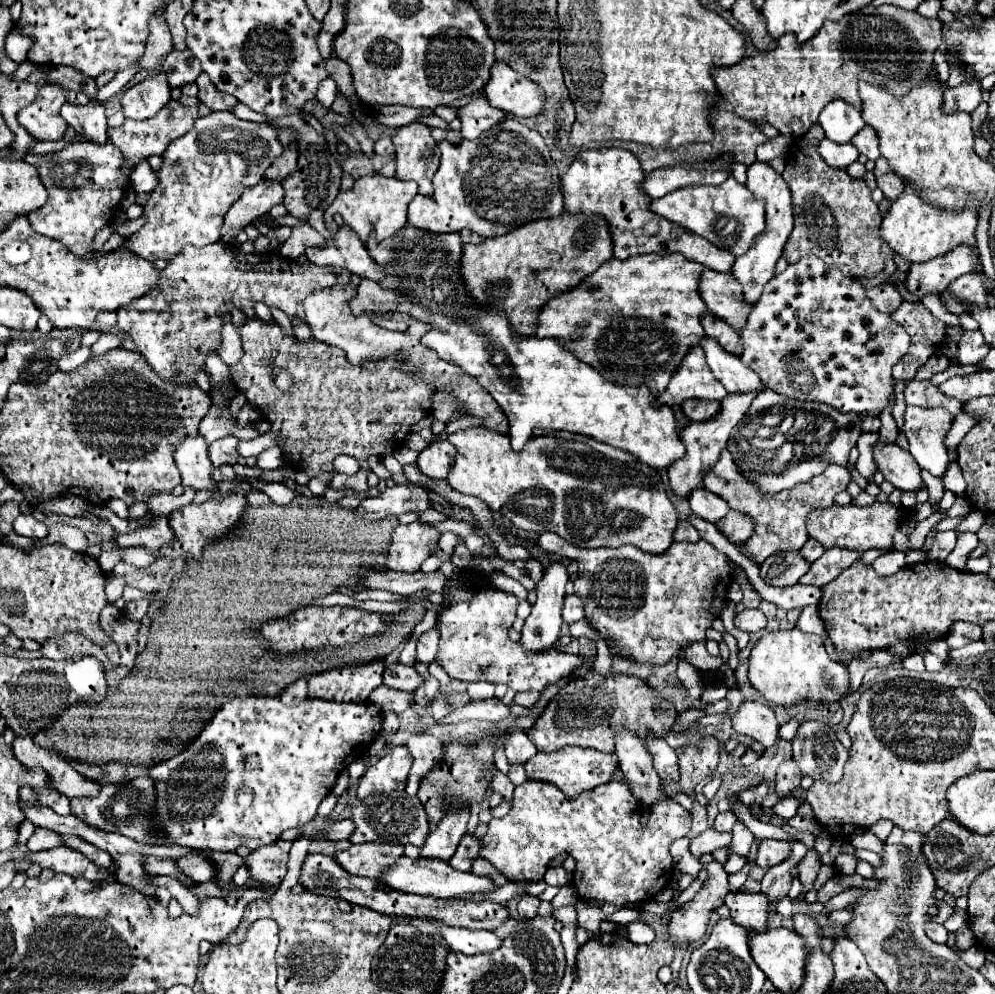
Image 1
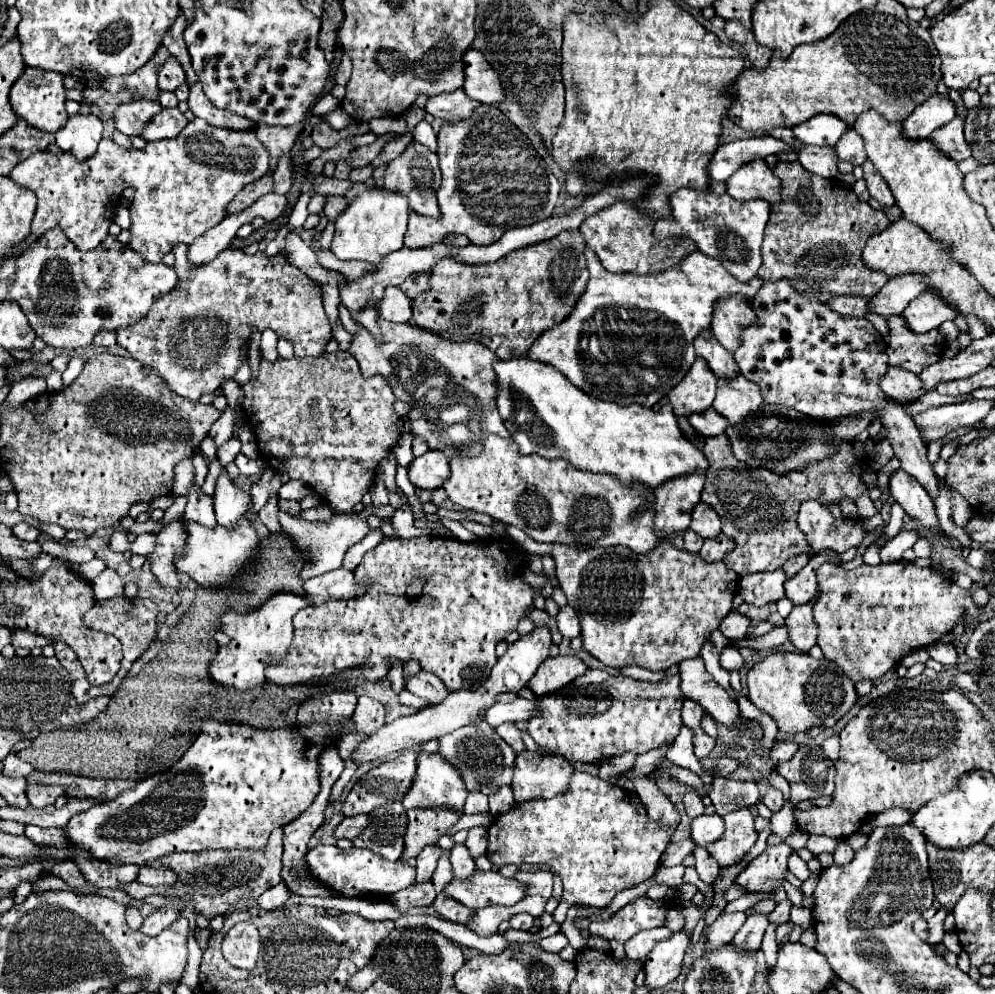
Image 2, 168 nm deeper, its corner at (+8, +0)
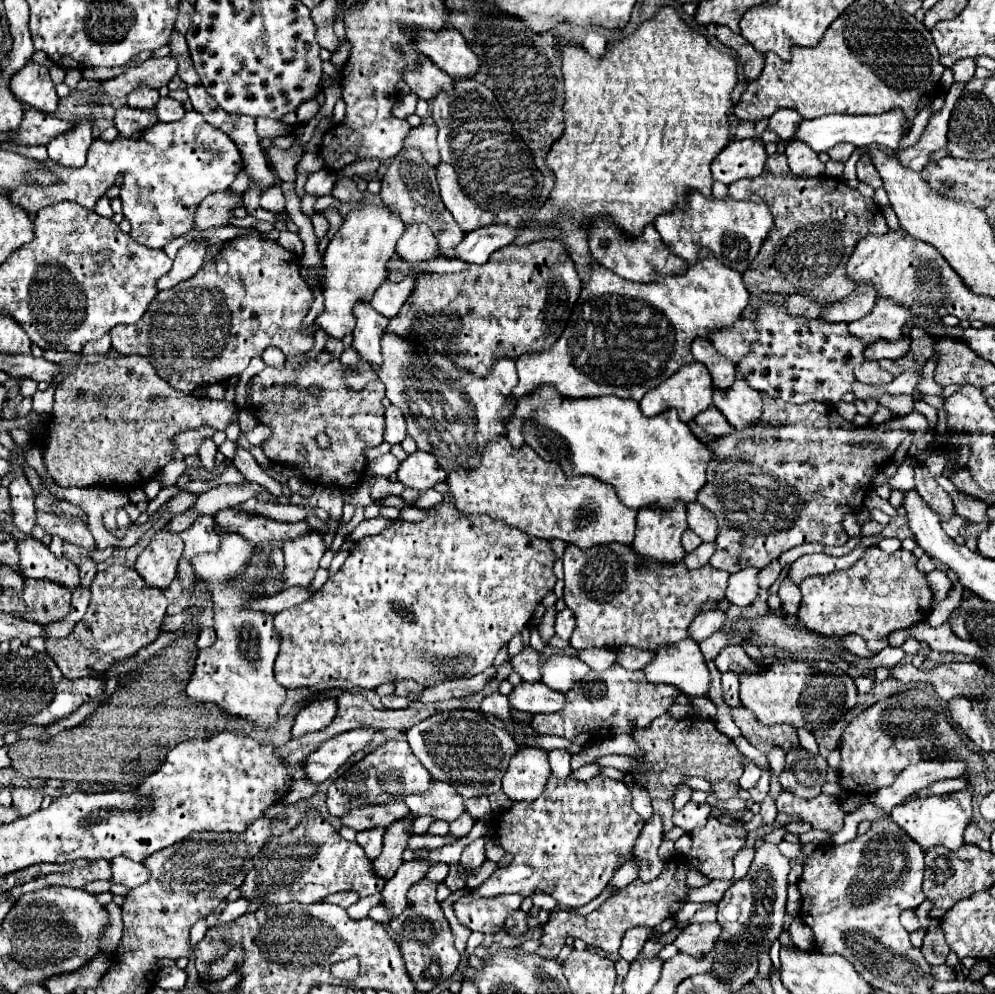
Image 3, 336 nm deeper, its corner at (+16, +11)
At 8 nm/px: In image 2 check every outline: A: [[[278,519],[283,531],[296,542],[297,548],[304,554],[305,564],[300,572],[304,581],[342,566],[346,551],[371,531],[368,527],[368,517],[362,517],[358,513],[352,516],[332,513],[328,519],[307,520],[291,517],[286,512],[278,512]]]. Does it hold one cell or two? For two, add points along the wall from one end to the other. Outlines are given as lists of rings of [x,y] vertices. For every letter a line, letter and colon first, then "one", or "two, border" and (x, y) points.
A: one

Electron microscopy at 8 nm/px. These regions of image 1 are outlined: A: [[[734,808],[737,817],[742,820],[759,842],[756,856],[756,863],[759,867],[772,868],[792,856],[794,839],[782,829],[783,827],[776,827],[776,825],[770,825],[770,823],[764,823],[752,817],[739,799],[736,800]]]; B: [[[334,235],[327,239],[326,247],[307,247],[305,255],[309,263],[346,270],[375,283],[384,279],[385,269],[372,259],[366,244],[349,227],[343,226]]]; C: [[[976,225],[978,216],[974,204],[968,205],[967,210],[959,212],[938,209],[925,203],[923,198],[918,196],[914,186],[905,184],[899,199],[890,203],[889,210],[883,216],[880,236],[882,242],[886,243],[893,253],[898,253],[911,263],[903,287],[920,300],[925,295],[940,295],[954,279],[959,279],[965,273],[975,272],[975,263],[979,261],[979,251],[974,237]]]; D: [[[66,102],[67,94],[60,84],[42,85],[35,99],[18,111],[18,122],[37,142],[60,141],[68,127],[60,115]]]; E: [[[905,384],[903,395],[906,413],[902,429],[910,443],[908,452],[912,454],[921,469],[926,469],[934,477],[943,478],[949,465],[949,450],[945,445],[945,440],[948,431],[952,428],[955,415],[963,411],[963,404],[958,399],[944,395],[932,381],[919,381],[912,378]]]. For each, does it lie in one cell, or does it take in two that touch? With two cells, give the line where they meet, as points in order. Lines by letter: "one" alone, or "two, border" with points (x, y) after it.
A: two, border (758, 841), (762, 838), (773, 838), (784, 839), (791, 843)
B: one
C: two, border (975, 245), (959, 244), (940, 256), (923, 262), (911, 263)
D: one
E: two, border (906, 406), (940, 407), (954, 416)

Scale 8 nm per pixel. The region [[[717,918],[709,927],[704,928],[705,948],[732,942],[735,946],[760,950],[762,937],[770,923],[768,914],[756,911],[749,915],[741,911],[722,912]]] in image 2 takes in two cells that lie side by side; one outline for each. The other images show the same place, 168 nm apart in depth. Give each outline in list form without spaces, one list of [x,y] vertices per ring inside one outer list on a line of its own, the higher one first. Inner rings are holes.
[[[741,911],[736,913],[722,912],[709,927],[705,927],[705,948],[718,947],[719,944],[731,943],[740,928],[744,926],[747,914]]]
[[[756,911],[747,915],[744,926],[734,936],[731,942],[735,946],[742,948],[751,948],[751,950],[760,950],[762,937],[769,924],[769,915],[766,913],[756,913]]]

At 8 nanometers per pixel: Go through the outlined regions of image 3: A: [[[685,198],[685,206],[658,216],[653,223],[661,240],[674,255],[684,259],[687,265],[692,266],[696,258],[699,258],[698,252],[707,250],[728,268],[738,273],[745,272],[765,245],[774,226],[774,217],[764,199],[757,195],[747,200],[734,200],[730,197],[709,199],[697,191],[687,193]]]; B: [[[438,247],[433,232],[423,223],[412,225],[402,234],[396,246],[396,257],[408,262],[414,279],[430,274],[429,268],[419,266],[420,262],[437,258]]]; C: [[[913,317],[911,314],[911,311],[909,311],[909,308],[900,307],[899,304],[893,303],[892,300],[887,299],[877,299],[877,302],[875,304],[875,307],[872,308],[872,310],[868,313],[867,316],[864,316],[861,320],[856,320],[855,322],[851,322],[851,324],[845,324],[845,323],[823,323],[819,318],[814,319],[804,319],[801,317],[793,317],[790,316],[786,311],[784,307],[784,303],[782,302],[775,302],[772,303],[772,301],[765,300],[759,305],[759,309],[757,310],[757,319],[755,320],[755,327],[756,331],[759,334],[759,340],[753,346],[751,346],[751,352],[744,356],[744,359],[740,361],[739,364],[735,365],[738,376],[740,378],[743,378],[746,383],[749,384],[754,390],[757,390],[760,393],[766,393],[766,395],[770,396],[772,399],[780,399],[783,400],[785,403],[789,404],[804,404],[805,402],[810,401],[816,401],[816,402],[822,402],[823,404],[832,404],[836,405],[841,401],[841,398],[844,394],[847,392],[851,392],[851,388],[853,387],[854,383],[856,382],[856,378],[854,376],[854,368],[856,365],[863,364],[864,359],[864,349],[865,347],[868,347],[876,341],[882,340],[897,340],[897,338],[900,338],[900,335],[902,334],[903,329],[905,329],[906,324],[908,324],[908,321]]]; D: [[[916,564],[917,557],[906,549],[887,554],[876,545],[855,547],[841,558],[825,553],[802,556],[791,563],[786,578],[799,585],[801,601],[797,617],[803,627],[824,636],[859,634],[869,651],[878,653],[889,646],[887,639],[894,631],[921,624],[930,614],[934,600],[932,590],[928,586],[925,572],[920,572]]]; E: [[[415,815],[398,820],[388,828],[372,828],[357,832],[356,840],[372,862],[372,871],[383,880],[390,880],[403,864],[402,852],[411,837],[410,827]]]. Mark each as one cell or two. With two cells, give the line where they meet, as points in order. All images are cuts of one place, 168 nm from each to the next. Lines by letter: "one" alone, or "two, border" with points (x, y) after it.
A: one
B: one
C: two, border (848, 325), (847, 331), (865, 346)
D: two, border (867, 548), (861, 556), (847, 567), (835, 569), (825, 574), (809, 575), (798, 584)
E: two, border (385, 829), (382, 836), (381, 849), (378, 855), (371, 861)

